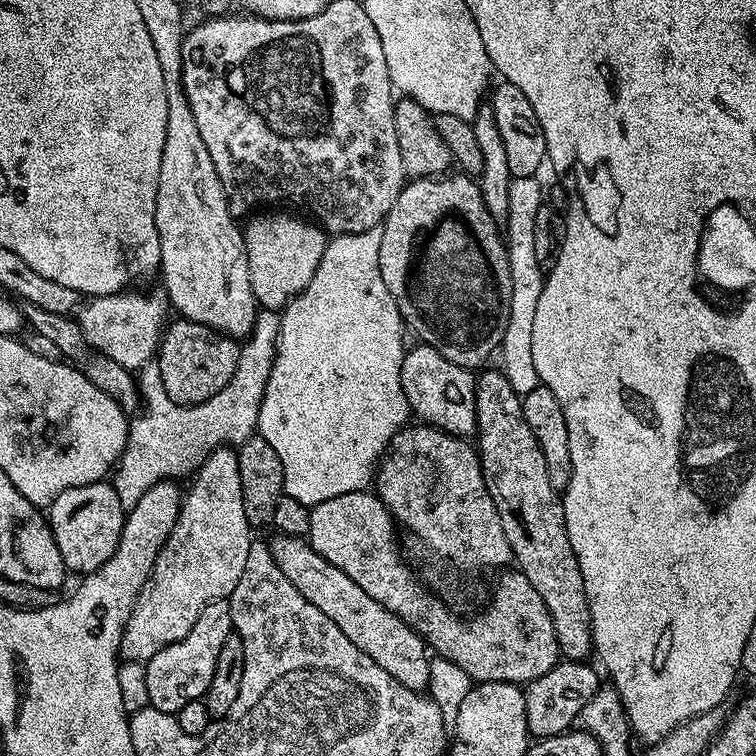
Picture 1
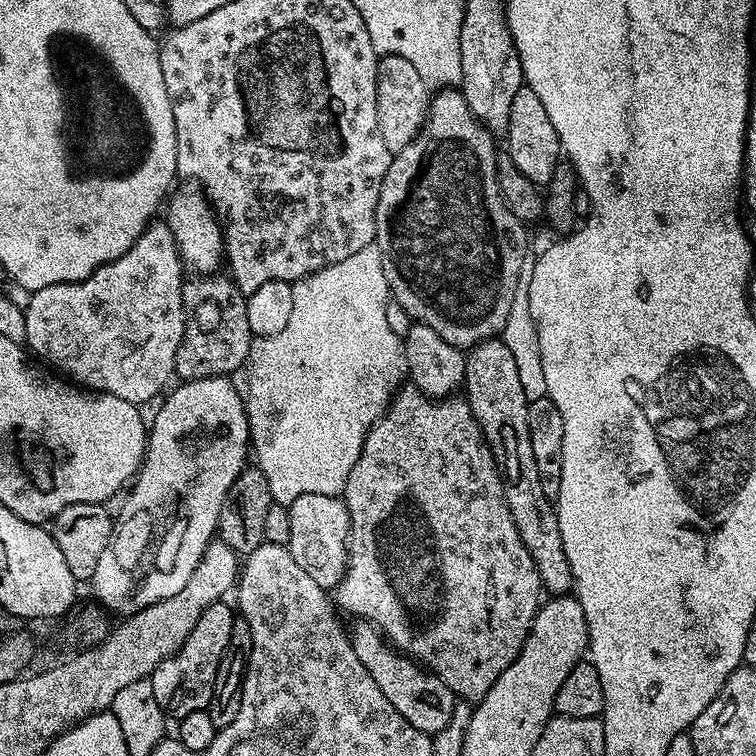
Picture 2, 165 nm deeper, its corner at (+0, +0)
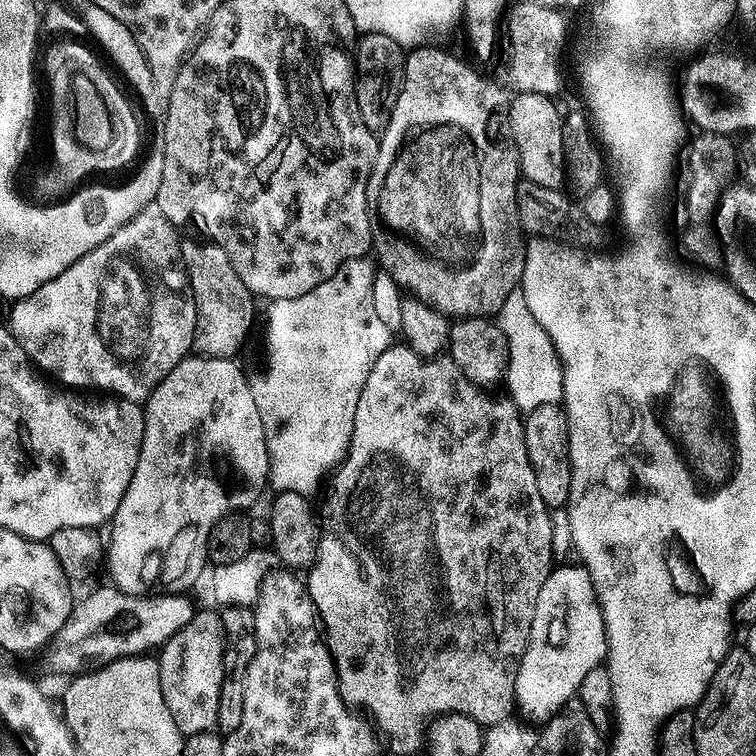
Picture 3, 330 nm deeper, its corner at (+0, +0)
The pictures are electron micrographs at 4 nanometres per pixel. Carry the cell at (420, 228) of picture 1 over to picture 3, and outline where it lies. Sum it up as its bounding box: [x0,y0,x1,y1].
[368,47,526,318]

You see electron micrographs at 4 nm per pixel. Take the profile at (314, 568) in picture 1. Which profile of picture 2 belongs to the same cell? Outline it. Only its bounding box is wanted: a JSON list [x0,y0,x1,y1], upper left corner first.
[350,619,454,734]

